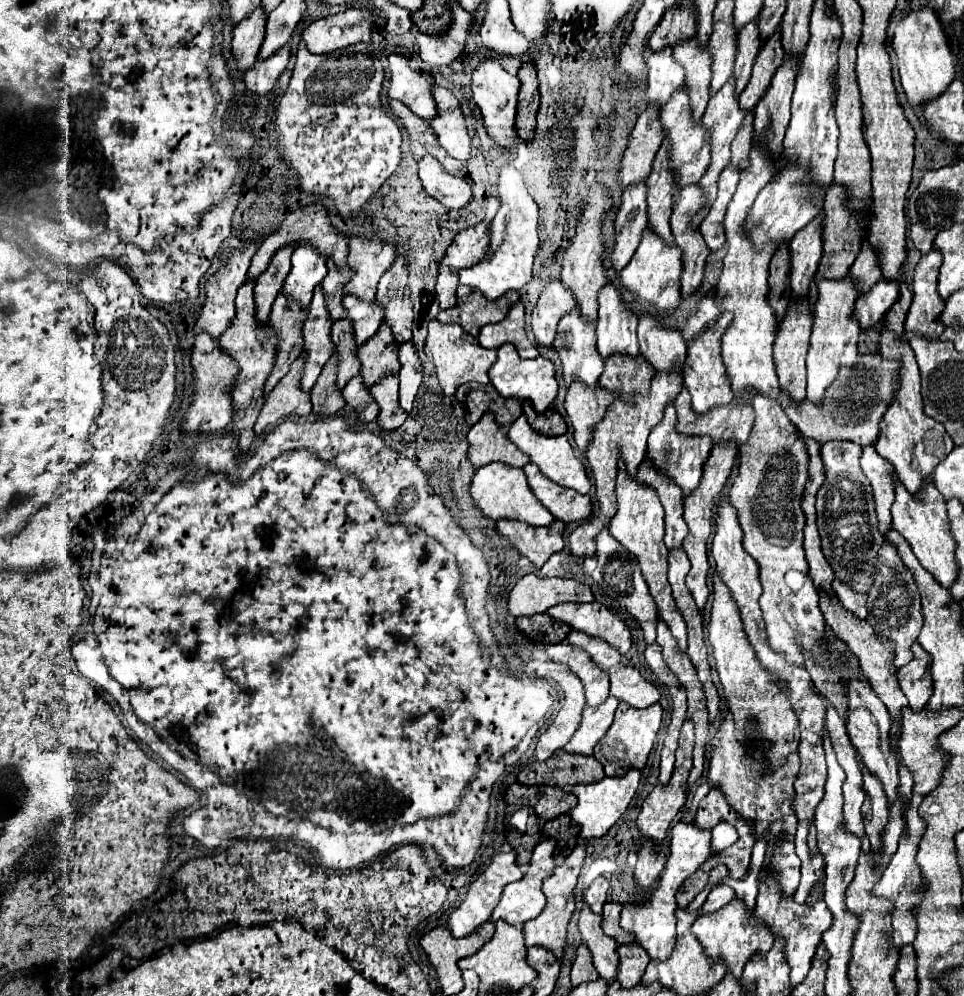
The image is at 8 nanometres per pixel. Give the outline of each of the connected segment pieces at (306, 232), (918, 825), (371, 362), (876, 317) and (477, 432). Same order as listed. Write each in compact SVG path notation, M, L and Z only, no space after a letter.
M317 202L317 204L309 204L309 206L305 206L305 208L299 208L299 210L295 210L295 212L289 212L289 214L285 216L285 220L281 222L281 226L279 226L273 234L269 234L269 236L265 238L265 242L263 242L261 248L259 248L259 252L253 256L251 268L249 268L249 272L247 272L247 278L253 280L253 278L257 278L259 274L263 274L265 268L269 266L271 256L273 256L281 246L291 244L291 242L299 242L299 244L309 242L309 244L315 244L315 248L319 248L319 252L323 252L325 256L333 258L333 260L337 262L337 266L345 266L347 256L349 256L349 236L347 236L347 234L341 234L341 232L337 232L337 230L333 228L327 208Z
M913 794L911 798L911 806L907 808L907 828L905 832L901 834L899 838L899 850L897 854L891 858L891 864L887 866L887 870L883 872L879 884L875 884L873 888L873 896L879 896L879 898L889 898L889 900L895 900L895 912L893 912L893 944L897 948L901 948L903 944L911 944L915 940L915 934L917 934L917 920L915 920L915 906L919 906L919 900L925 892L925 880L921 876L921 868L915 860L917 856L917 848L919 848L919 842L925 834L925 822L921 820L919 816L919 806L921 806L921 800L923 796L921 794Z
M381 322L375 336L371 336L365 344L359 346L359 360L363 364L361 376L367 386L373 386L381 376L389 374L391 370L399 370L399 358L397 358L397 346L391 326L387 322Z
M879 280L867 294L861 294L855 304L855 318L859 320L861 328L867 330L877 324L895 304L899 294L901 286L897 284L897 280Z
M487 412L483 418L471 426L469 434L469 460L475 468L487 466L491 462L505 462L515 468L523 468L529 460L503 432L503 428L495 422L495 414Z

